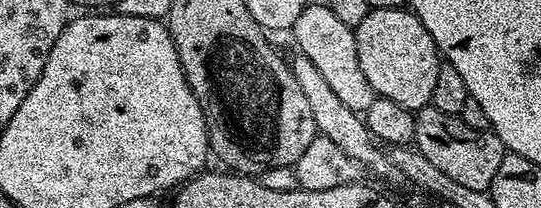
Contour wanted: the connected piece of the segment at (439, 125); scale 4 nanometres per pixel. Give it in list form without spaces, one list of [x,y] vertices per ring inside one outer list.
[[[432,105],[419,108],[413,120],[413,143],[417,150],[423,153],[423,157],[427,157],[431,165],[435,165],[435,169],[447,173],[464,188],[488,192],[491,181],[495,181],[495,172],[499,170],[499,165],[507,154],[503,141],[499,141],[499,137],[493,134],[492,130],[471,129],[471,125],[467,125],[458,116],[443,113]]]

